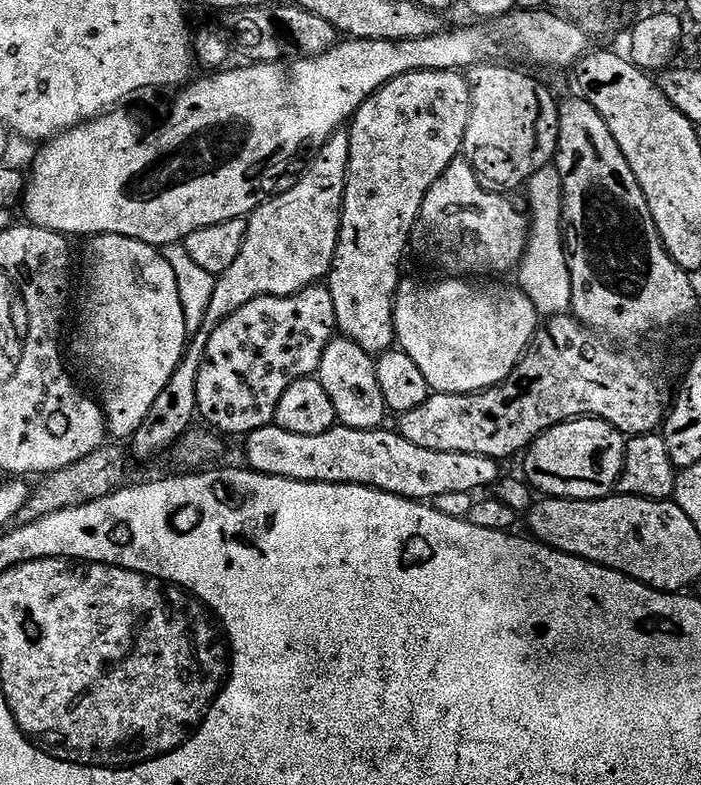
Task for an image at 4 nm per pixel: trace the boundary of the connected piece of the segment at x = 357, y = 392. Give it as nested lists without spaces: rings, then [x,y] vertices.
[[[333,338],[324,351],[318,379],[322,390],[330,394],[330,402],[334,402],[334,414],[343,427],[376,430],[383,425],[380,423],[384,420],[386,405],[378,386],[376,365],[373,357],[363,351],[356,341]]]

